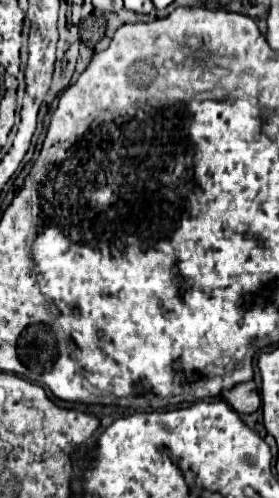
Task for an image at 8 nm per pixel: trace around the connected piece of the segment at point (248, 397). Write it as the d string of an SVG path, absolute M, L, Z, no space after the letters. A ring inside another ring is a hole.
M244 382L244 384L234 386L232 390L224 390L222 396L240 414L252 414L262 404L260 394L258 394L258 388L256 388L254 382Z

